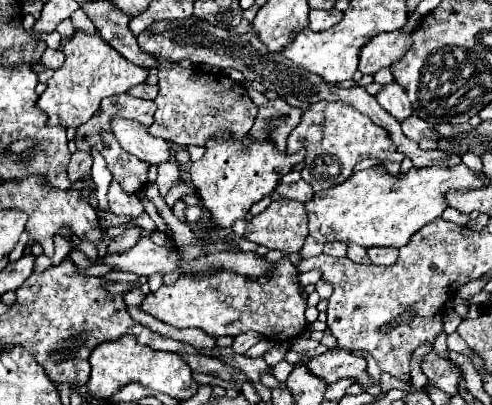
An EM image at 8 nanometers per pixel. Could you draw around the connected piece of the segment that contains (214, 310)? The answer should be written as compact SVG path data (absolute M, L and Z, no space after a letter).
M278 261L268 283L260 285L244 275L218 271L206 277L180 277L174 285L162 285L156 293L148 293L140 309L172 327L198 327L210 337L242 335L256 331L272 341L288 341L302 335L308 327L304 317L306 299L302 297L298 271L290 261Z

